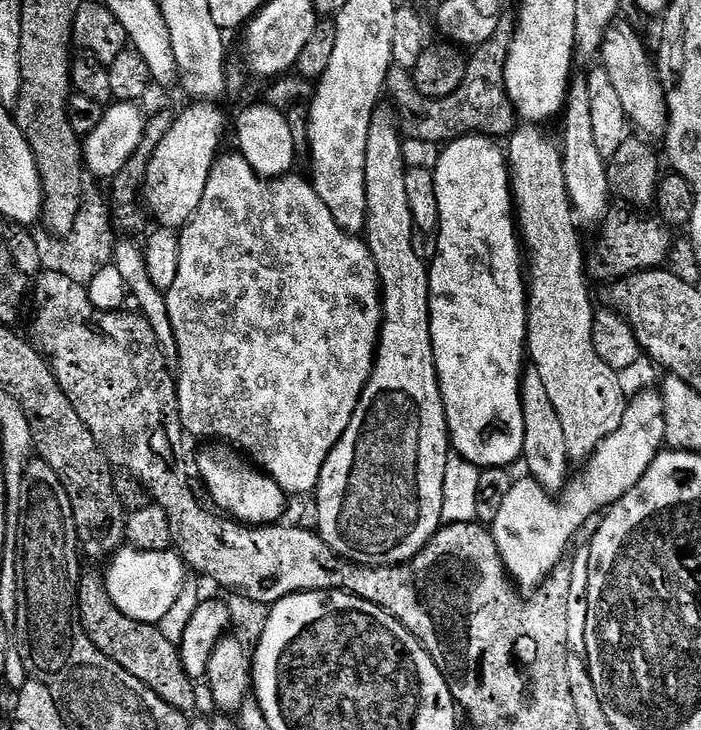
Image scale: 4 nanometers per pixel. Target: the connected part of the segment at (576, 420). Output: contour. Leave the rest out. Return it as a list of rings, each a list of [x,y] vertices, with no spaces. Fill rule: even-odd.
[[[525,123],[523,126],[517,127],[506,144],[508,170],[512,181],[514,211],[518,221],[518,231],[522,237],[522,244],[528,255],[526,260],[526,283],[528,286],[528,346],[526,352],[530,357],[531,367],[542,378],[542,386],[546,386],[546,394],[550,394],[550,402],[554,406],[554,410],[558,412],[558,422],[562,422],[562,434],[566,438],[566,450],[568,451],[569,461],[576,462],[576,460],[580,460],[579,462],[586,462],[595,454],[596,447],[599,446],[607,436],[614,434],[614,430],[618,430],[618,426],[624,417],[626,395],[624,396],[624,388],[620,385],[620,380],[622,380],[621,373],[614,371],[610,366],[606,366],[606,362],[602,362],[602,358],[598,358],[598,354],[594,350],[594,342],[592,341],[594,307],[592,308],[592,296],[588,293],[588,280],[584,277],[586,256],[584,260],[584,248],[580,245],[580,232],[576,229],[576,226],[578,227],[578,220],[574,215],[571,199],[568,197],[566,174],[563,172],[564,153],[561,145],[557,143],[557,141],[555,144],[555,142],[543,132],[544,130],[543,127]]]

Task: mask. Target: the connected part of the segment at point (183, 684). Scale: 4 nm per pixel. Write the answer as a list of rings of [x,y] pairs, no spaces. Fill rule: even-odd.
[[[103,590],[81,591],[80,617],[90,642],[94,642],[94,646],[98,646],[98,650],[102,650],[102,654],[106,654],[106,658],[118,662],[118,666],[122,666],[122,670],[134,674],[134,678],[138,678],[138,682],[142,682],[147,688],[154,690],[154,694],[158,694],[158,698],[162,698],[170,706],[174,706],[185,714],[192,714],[196,708],[195,686],[197,685],[183,669],[177,645],[171,644],[163,636],[157,635],[155,637],[156,652],[152,652],[153,625],[143,624],[134,618],[126,618],[126,614],[122,614],[122,610],[118,610],[118,606],[114,606],[112,599]]]

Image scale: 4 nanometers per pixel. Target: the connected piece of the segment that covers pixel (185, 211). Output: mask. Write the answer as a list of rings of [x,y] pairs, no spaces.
[[[192,102],[189,105],[181,116],[173,119],[170,134],[158,142],[158,150],[154,150],[148,167],[146,208],[151,219],[162,228],[183,229],[198,206],[202,206],[202,194],[206,194],[206,182],[218,159],[216,150],[224,132],[224,116],[215,103]]]

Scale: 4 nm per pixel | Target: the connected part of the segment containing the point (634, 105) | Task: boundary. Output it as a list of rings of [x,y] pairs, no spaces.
[[[616,21],[604,39],[600,62],[617,90],[629,123],[635,129],[637,127],[640,130],[638,132],[645,137],[660,140],[667,135],[668,108],[665,106],[664,88],[660,84],[659,76],[655,74],[655,63],[639,35],[639,29],[628,26],[626,21]]]

